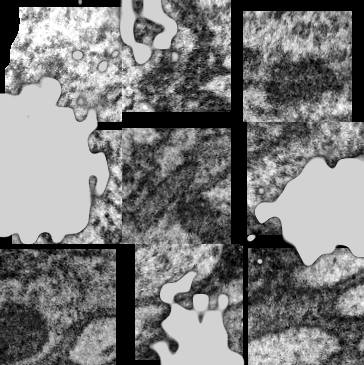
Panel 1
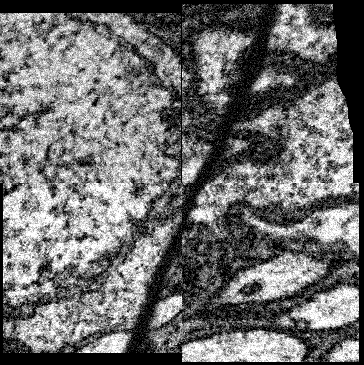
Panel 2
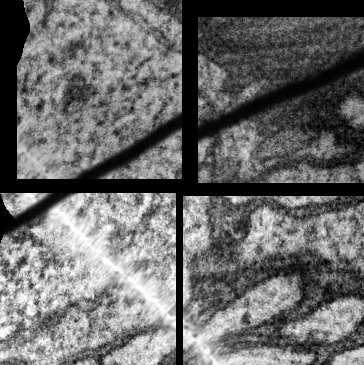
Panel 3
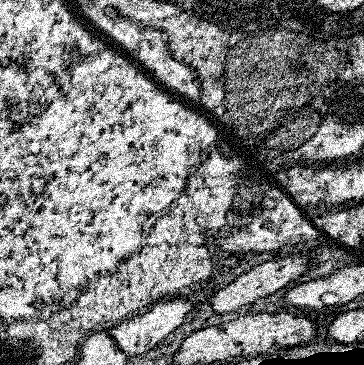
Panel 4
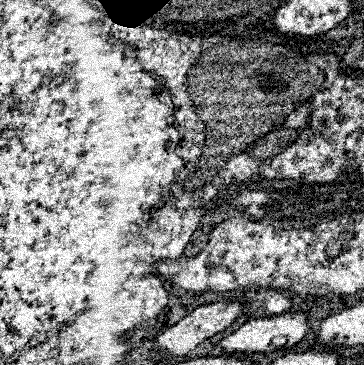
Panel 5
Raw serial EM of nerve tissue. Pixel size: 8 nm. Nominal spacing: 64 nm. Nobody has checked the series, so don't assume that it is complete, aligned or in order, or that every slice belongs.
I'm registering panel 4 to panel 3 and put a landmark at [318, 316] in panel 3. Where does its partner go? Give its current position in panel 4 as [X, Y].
[337, 281]

